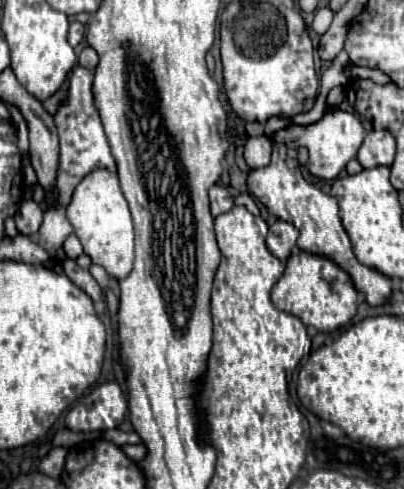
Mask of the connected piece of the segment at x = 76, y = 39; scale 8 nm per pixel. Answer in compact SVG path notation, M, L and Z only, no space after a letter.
M71 22L69 24L69 44L77 46L85 36L85 26L81 22Z

